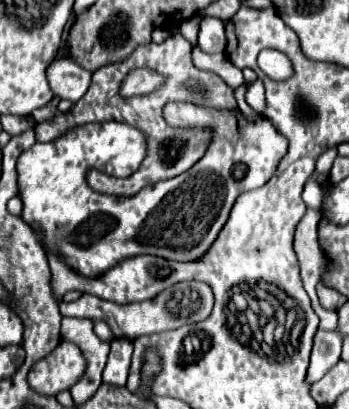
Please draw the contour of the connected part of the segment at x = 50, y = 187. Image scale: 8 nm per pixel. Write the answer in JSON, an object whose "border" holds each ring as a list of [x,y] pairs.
{"border":[[[168,103],[164,109],[164,119],[168,119],[168,123],[174,127],[208,125],[214,131],[212,145],[208,147],[208,153],[186,173],[168,181],[160,181],[156,185],[146,185],[132,197],[96,193],[86,183],[86,171],[90,167],[96,167],[98,171],[106,175],[132,175],[140,167],[146,155],[146,143],[144,143],[144,135],[138,133],[138,129],[130,125],[122,125],[114,121],[82,125],[62,135],[58,141],[34,143],[28,151],[20,155],[18,159],[20,193],[18,195],[24,205],[20,217],[26,221],[26,225],[34,229],[44,251],[56,253],[56,257],[60,257],[72,271],[84,277],[98,277],[100,273],[106,273],[118,261],[144,255],[144,253],[158,255],[170,261],[180,261],[180,263],[200,261],[200,257],[208,253],[220,229],[224,227],[236,197],[244,191],[262,187],[274,175],[280,159],[286,155],[286,149],[288,149],[286,139],[272,127],[268,119],[260,117],[258,121],[248,123],[240,115],[240,111],[222,113],[216,109],[196,107],[192,103]]]}

